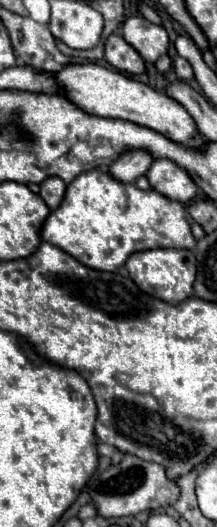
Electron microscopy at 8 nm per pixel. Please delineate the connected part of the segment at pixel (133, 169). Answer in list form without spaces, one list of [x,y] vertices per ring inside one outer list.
[[[128,150],[128,152],[124,152],[118,160],[114,160],[108,166],[108,172],[112,176],[116,176],[116,180],[120,180],[120,182],[134,182],[138,176],[146,174],[146,170],[150,168],[150,164],[152,164],[152,156],[146,150]]]

